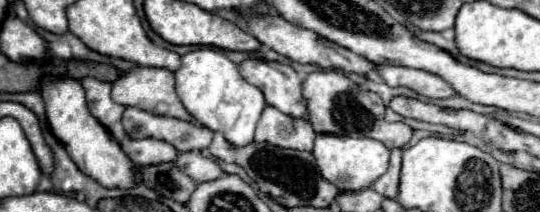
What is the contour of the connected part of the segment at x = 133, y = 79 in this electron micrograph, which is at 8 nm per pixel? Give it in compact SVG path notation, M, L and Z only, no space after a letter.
M135 67L131 71L127 71L123 77L119 77L113 83L113 91L111 91L113 101L117 101L123 107L137 107L143 111L149 111L153 115L165 115L165 117L175 117L175 119L183 119L189 121L197 127L203 127L197 119L193 119L187 109L181 105L181 101L177 99L175 93L175 75L167 69L155 69L155 67Z

